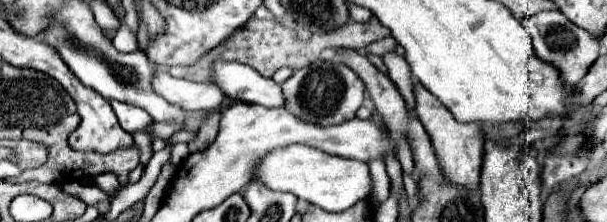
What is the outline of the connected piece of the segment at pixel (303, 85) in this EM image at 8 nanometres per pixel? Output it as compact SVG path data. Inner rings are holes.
M315 61L311 67L295 71L285 83L281 83L281 91L285 97L285 109L289 113L321 127L353 119L355 111L365 101L363 81L341 61Z

